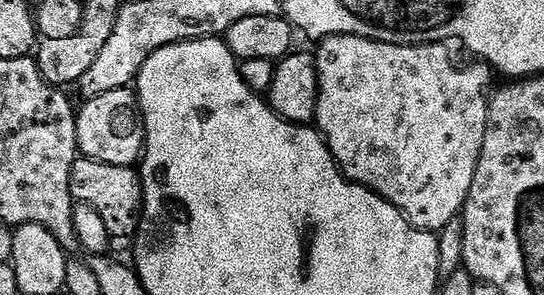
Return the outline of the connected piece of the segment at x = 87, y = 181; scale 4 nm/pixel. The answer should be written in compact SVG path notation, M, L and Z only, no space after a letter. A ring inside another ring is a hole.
M82 156L76 157L71 173L71 197L75 199L78 205L93 208L101 215L105 229L109 231L112 251L130 251L132 249L135 234L139 231L139 217L143 215L143 180L138 169L95 162L92 158Z

